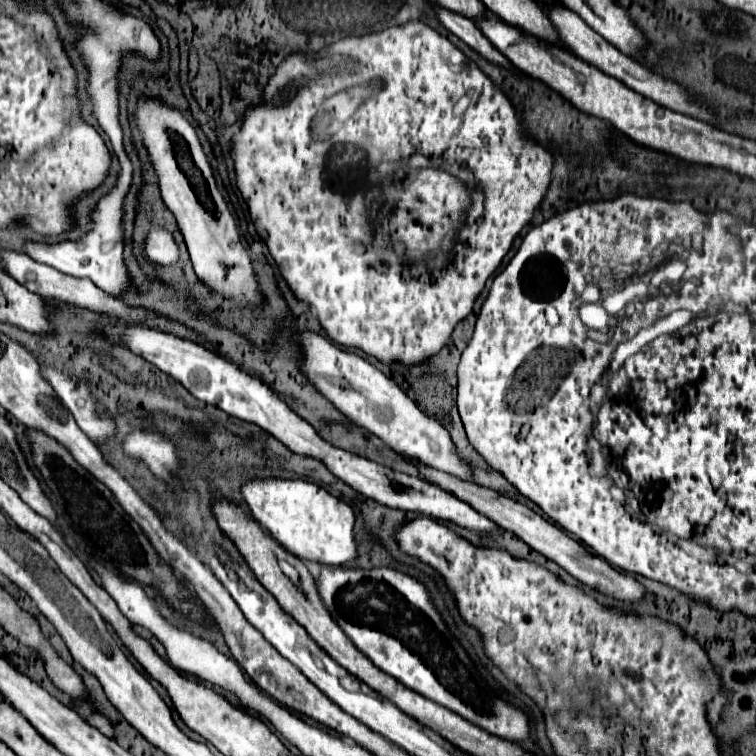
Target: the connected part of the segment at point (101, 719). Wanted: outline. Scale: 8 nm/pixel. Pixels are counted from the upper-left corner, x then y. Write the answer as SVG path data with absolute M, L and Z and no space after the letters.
M94 713L94 715L90 715L90 717L88 717L88 723L92 723L96 729L104 731L104 735L112 737L112 725L110 725L110 721L108 721L102 713Z

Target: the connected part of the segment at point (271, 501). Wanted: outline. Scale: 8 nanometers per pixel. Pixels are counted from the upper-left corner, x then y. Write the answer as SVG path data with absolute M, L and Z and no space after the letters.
M250 477L240 491L254 519L292 555L338 567L352 565L356 561L358 547L354 537L354 509L326 493L322 487L302 479Z

